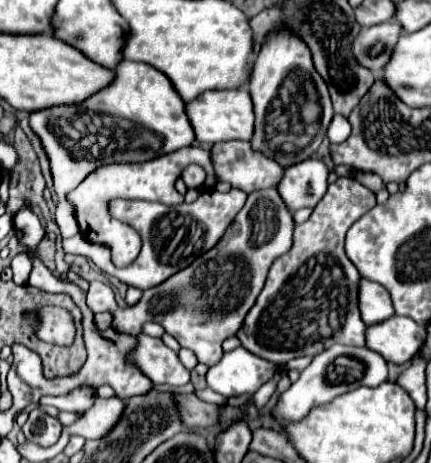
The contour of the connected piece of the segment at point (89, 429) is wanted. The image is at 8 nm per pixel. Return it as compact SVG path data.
M96 397L94 405L78 419L74 425L68 427L70 433L82 435L84 439L102 439L112 431L112 425L116 425L116 419L124 413L124 399L112 397L112 399L100 399Z

